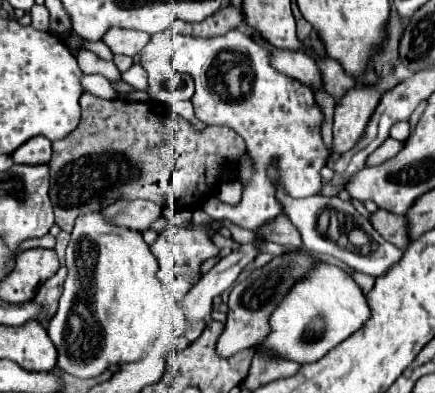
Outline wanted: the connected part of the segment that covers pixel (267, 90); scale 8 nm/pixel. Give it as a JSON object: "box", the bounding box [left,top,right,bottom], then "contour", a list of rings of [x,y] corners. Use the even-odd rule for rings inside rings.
{"box":[171,30,327,230],"contour":[[[231,30],[221,36],[173,36],[171,64],[177,72],[191,74],[195,80],[195,94],[191,98],[195,116],[209,126],[233,128],[247,144],[255,160],[255,176],[245,186],[243,198],[235,206],[223,204],[219,198],[209,196],[203,210],[215,220],[231,220],[241,228],[255,230],[261,222],[279,214],[273,184],[265,174],[267,164],[277,158],[279,174],[285,190],[295,198],[305,198],[321,192],[319,170],[327,162],[327,148],[321,140],[323,114],[313,98],[311,88],[303,82],[271,68],[267,52],[249,40],[241,30]]]}

